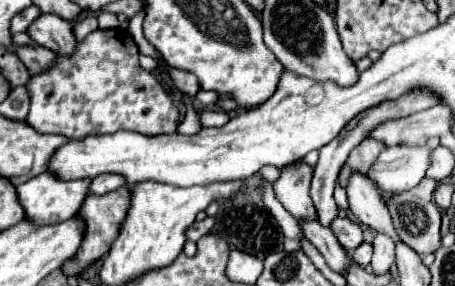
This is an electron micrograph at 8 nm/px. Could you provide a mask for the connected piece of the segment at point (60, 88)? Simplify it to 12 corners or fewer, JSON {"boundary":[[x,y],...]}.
{"boundary":[[97,29],[27,83],[67,139],[177,133],[133,37]]}

